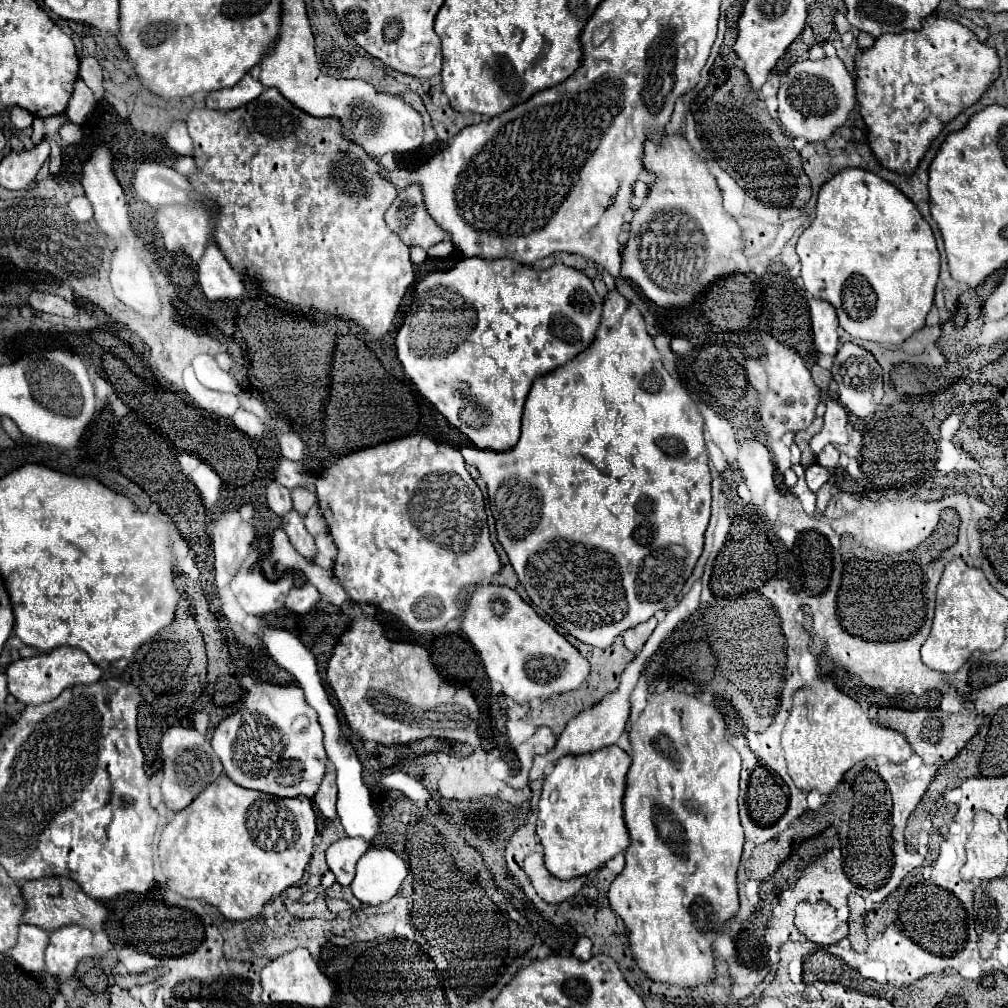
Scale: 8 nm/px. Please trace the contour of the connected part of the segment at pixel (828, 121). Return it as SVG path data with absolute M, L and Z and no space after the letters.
M825 57L819 61L801 61L789 67L781 77L779 99L779 123L791 137L803 137L807 141L827 141L837 129L841 129L855 111L855 75L839 57Z

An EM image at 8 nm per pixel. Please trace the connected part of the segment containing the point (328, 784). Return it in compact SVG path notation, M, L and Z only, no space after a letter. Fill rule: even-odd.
M331 771L325 775L319 791L315 793L315 805L317 809L327 817L327 819L335 819L337 811L335 811L335 803L337 803L337 785L336 771Z

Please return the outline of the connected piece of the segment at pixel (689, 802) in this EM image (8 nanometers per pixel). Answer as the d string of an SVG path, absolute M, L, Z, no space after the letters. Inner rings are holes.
M665 689L663 693L649 691L647 695L647 707L641 711L639 719L631 725L629 741L631 741L631 769L627 773L627 785L623 795L623 813L625 813L625 825L629 829L631 845L625 851L625 869L617 875L617 879L609 887L609 903L611 909L625 921L629 943L633 957L637 965L655 981L675 983L679 987L697 987L701 983L707 983L713 979L713 951L707 937L703 937L707 931L719 931L721 925L731 919L739 909L739 897L737 897L737 883L735 873L739 867L741 851L743 851L743 827L739 823L739 809L737 809L737 795L739 795L739 771L741 771L741 757L739 753L729 745L725 739L727 727L723 721L721 711L713 703L703 703L697 695L687 695L683 691Z

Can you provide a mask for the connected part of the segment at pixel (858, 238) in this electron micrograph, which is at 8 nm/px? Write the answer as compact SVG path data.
M847 167L823 183L817 197L817 215L797 243L803 263L801 277L805 289L819 299L827 299L839 317L839 325L853 337L887 343L897 347L911 333L925 327L925 317L933 305L935 283L939 277L939 253L931 227L921 219L915 203L879 175Z

